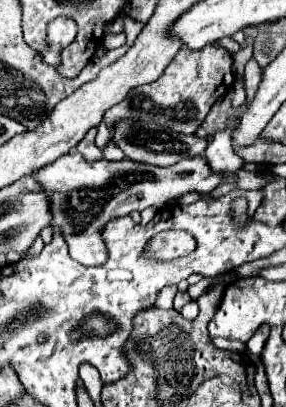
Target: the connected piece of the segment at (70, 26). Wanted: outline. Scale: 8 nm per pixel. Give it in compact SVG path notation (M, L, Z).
M55 17L47 23L47 51L41 51L45 62L57 67L60 63L60 54L63 48L73 41L77 34L77 25L71 17Z

